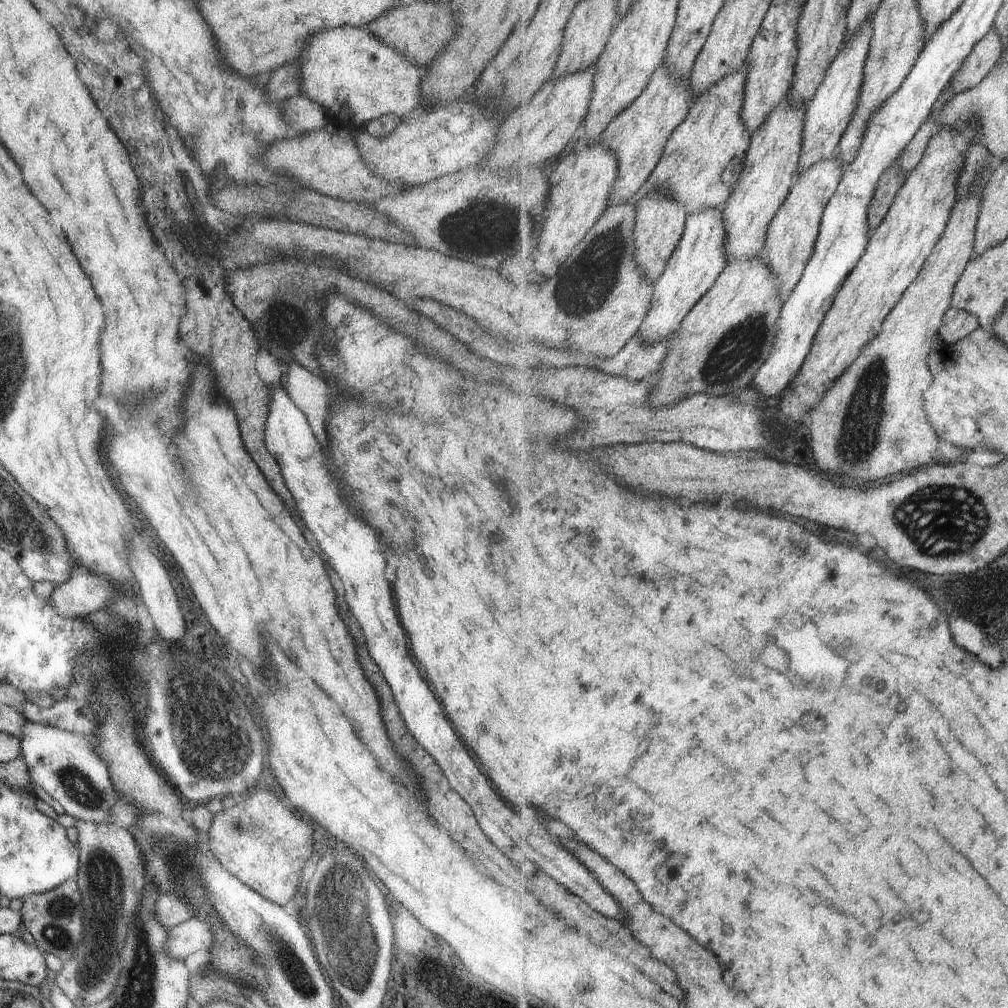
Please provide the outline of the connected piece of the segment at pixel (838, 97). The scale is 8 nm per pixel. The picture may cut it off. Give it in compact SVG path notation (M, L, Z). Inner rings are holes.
M874 14L862 26L857 35L843 46L843 50L835 57L828 68L823 84L817 91L816 97L808 104L804 118L804 144L800 154L800 166L797 169L795 181L803 171L815 163L830 159L838 152L838 146L844 137L844 132L851 124L853 113L860 102L860 92L864 86L865 63L871 50Z

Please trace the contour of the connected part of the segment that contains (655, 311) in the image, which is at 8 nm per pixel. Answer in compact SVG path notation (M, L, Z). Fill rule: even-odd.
M719 207L688 216L684 237L669 259L663 276L654 286L651 309L638 332L647 343L663 343L673 336L694 306L716 285L729 264L727 223L723 216L723 209Z

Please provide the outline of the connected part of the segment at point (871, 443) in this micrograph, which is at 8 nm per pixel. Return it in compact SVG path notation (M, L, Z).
M994 166L985 167L978 176L978 183L972 193L959 196L953 207L947 229L933 249L924 269L916 281L905 291L904 297L893 307L885 319L884 329L865 347L857 360L838 378L823 400L809 412L808 430L810 433L813 458L821 472L835 472L847 478L875 482L887 478L887 474L899 474L907 470L919 470L936 464L939 436L929 420L925 408L924 394L934 381L933 371L928 365L931 352L929 340L939 334L944 316L952 307L952 298L961 275L975 256L976 226L982 209L984 188L994 173Z

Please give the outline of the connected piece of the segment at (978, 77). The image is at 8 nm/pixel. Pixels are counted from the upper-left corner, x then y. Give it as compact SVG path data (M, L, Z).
M993 28L991 33L975 45L971 56L967 57L965 64L957 72L956 77L951 82L954 86L950 94L955 96L955 94L980 85L989 76L1003 54L1003 43L996 29Z

